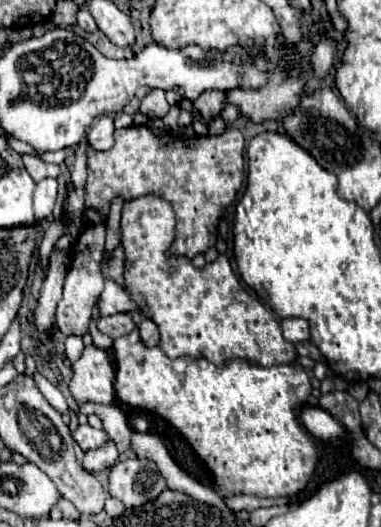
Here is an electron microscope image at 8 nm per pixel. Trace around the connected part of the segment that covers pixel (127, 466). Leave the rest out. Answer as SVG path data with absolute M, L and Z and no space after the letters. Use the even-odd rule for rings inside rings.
M126 458L110 470L110 496L122 500L126 508L142 506L156 500L166 490L158 466L148 458Z

